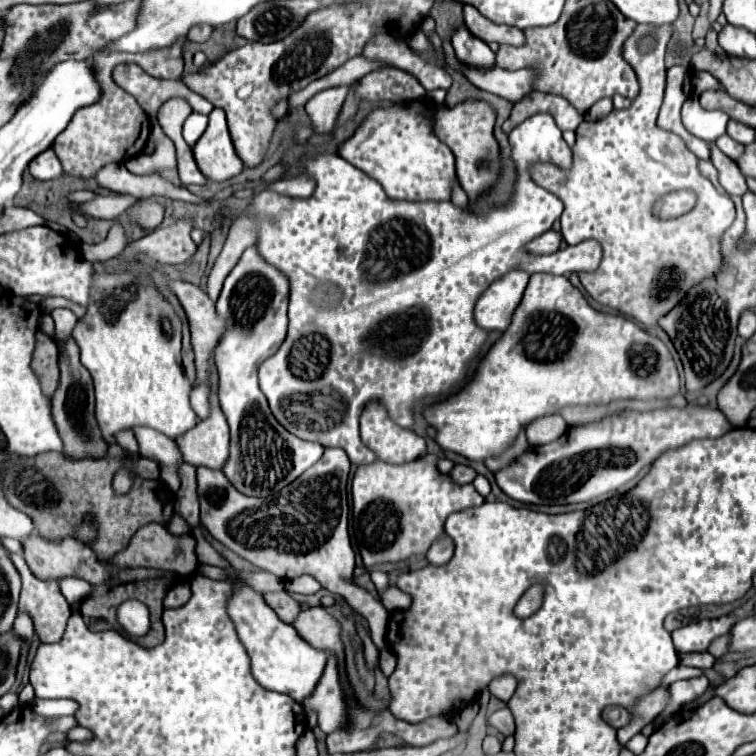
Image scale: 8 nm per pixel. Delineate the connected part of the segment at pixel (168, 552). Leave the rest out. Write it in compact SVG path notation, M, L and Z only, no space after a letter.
M150 523L140 527L140 531L132 537L130 545L116 555L116 565L118 567L154 567L154 569L162 569L162 571L176 571L180 575L190 575L198 561L196 561L196 539L188 533L182 537L172 535L166 527L158 525L158 523Z

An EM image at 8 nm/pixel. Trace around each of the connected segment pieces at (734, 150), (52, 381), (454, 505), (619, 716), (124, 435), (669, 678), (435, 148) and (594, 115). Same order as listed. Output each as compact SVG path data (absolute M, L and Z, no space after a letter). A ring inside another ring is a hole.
M722 135L722 137L716 141L716 145L718 145L718 149L720 149L724 155L728 155L730 159L738 159L738 155L742 155L742 151L744 151L744 145L740 145L738 141L734 141L730 135Z
M42 331L36 333L36 349L32 357L32 367L40 377L46 395L52 395L58 385L58 345L52 337Z
M424 455L422 459L404 463L404 465L390 465L384 461L374 461L370 465L358 467L352 479L352 529L358 543L358 551L366 569L380 565L380 563L396 563L404 561L410 555L424 555L434 541L444 535L444 523L448 515L456 511L464 511L468 507L476 507L484 503L484 497L474 489L472 483L456 485L448 475L442 475L436 469L436 455Z
M608 705L604 711L602 711L602 719L612 725L614 729L620 729L624 727L628 721L630 721L630 715L624 707L616 707L616 705Z
M128 429L128 431L122 431L120 435L118 435L118 445L126 451L126 453L130 453L130 455L138 455L138 441L136 441L136 437L134 437L134 433Z
M678 665L674 667L670 673L666 673L660 681L660 687L668 687L672 685L672 681L680 681L680 679L692 679L692 677L700 677L702 671L700 669L690 669L690 667L684 667L684 665Z
M432 99L398 103L390 109L374 109L356 133L340 145L340 157L384 185L390 199L406 201L448 201L456 177L454 155L432 131Z
M600 99L598 103L594 103L590 107L590 111L586 113L586 121L594 121L594 119L602 119L612 111L612 99Z

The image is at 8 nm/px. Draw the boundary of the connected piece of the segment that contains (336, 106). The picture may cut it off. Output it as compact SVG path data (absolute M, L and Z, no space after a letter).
M332 87L332 89L316 93L306 103L306 113L310 115L316 133L330 133L332 131L334 121L340 113L340 107L346 99L346 93L348 93L348 87Z

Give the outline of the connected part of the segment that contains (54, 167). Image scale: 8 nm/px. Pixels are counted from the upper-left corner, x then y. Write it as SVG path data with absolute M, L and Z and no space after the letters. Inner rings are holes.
M50 149L44 151L42 155L38 155L38 159L34 159L34 163L30 163L30 173L40 179L40 181L50 181L50 179L58 179L64 175L64 169L58 161L58 155Z

